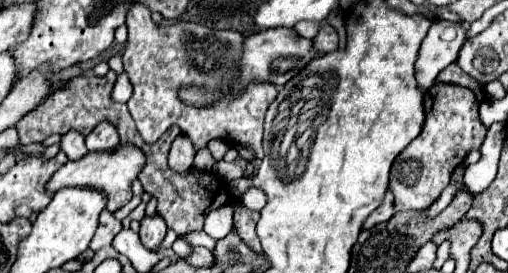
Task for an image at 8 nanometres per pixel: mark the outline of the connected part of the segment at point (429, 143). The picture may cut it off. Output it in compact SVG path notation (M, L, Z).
M434 84L424 94L426 122L420 136L398 154L390 172L388 190L394 194L394 208L400 210L424 210L438 194L448 186L450 174L464 162L466 154L480 148L486 136L486 128L478 116L478 100L472 90L454 84Z

